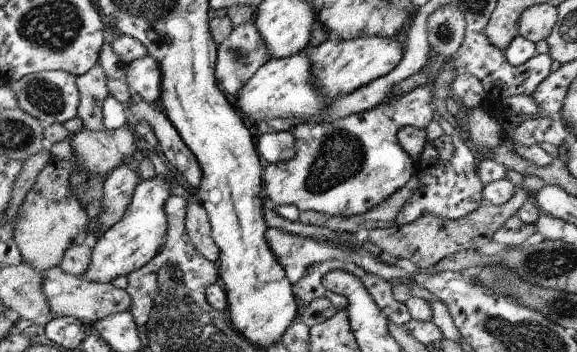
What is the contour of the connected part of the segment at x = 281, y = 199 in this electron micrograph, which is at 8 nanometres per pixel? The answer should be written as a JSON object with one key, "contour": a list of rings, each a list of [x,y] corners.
{"contour":[[[416,87],[398,100],[382,102],[369,110],[340,118],[333,122],[298,124],[291,132],[296,138],[296,155],[288,162],[269,164],[264,171],[264,195],[270,206],[294,205],[299,211],[318,211],[324,215],[350,217],[370,211],[395,191],[402,189],[414,175],[414,163],[399,145],[398,133],[404,127],[422,128],[436,119],[430,104],[434,89]]]}

